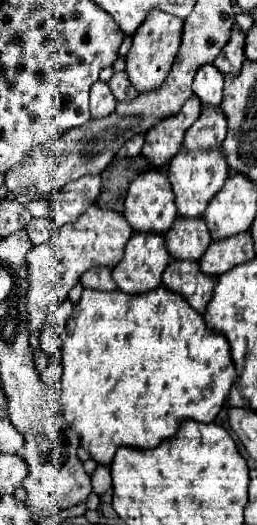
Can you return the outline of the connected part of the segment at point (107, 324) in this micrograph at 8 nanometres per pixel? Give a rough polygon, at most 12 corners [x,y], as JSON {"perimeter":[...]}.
{"perimeter":[[85,288],[47,386],[93,460],[213,422],[233,358],[183,296]]}

